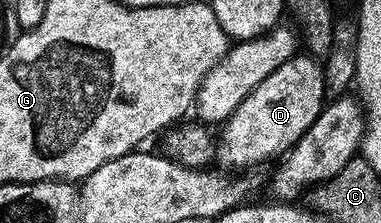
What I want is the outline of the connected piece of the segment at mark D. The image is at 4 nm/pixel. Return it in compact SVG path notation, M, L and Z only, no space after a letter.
M308 54L293 56L283 62L283 66L275 70L275 74L267 74L267 78L263 78L263 82L259 82L259 86L251 90L251 94L247 94L242 104L224 121L220 129L221 140L219 136L219 143L216 145L216 159L222 160L226 169L233 168L229 170L253 170L258 167L256 164L261 164L264 160L276 161L284 157L289 149L299 142L299 138L303 138L303 134L311 126L311 122L315 122L326 103L322 65Z

